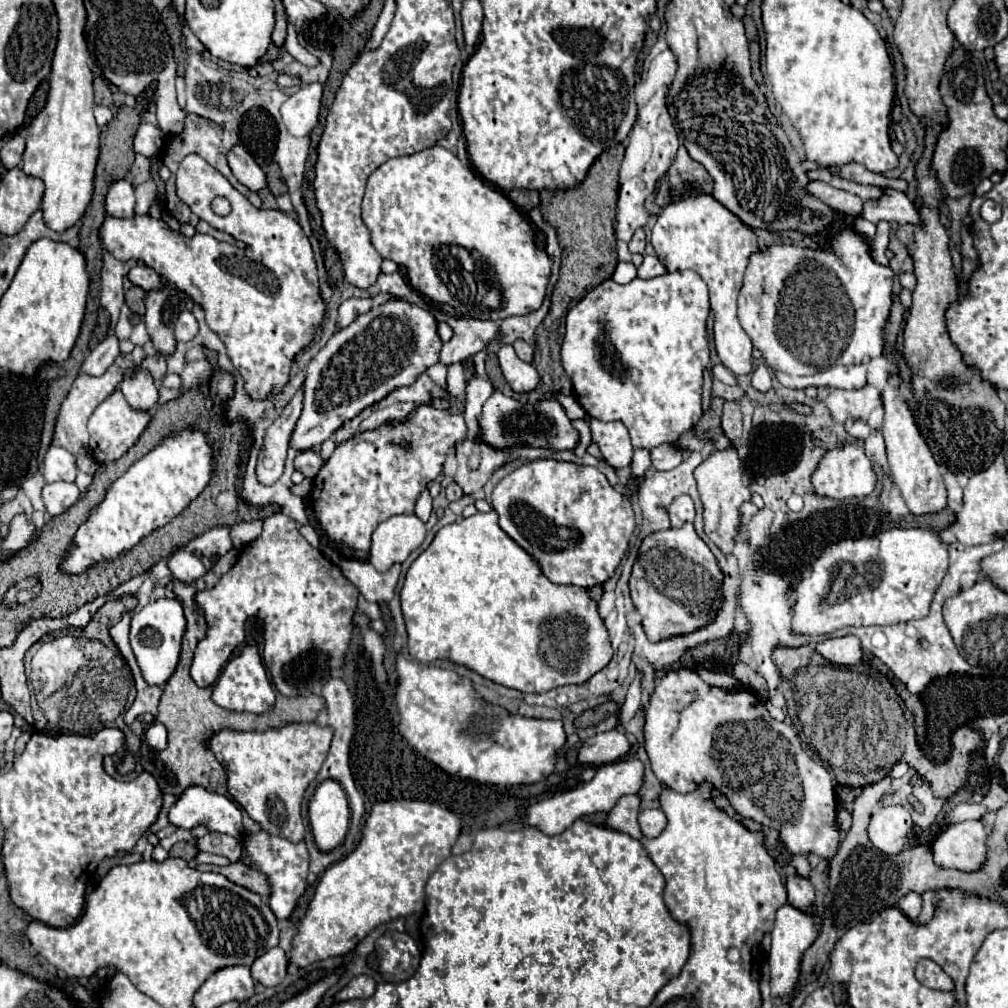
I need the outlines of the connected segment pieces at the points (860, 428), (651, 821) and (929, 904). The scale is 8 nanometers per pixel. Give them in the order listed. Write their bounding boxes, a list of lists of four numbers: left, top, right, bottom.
[[849,420,871,440],[639,808,667,838],[917,892,935,924]]

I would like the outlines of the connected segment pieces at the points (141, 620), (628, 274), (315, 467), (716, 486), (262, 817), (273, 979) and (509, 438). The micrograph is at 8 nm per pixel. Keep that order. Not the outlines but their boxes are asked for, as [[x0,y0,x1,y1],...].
[[131,598,185,686],[613,262,637,284],[295,448,325,478],[695,448,753,556],[207,722,333,842],[251,946,287,986],[481,392,579,450]]

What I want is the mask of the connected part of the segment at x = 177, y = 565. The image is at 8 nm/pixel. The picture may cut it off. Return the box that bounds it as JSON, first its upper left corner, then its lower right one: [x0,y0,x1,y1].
[167,548,207,584]

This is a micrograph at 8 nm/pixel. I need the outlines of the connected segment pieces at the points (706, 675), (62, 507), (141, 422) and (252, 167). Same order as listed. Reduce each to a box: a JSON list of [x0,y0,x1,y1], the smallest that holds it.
[[697,668,739,688],[41,482,79,516],[89,388,151,464],[227,144,265,192]]

